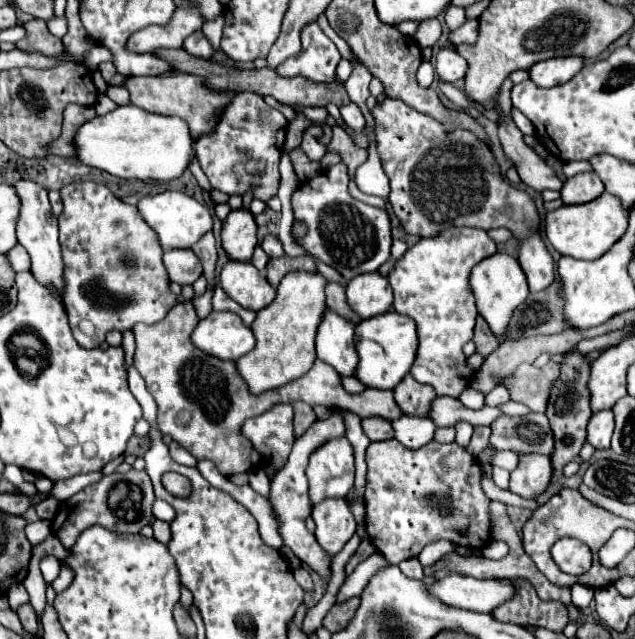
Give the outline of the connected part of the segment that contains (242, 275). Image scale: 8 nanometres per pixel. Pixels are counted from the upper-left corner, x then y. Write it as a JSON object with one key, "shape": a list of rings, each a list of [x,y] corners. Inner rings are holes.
{"shape":[[[229,259],[221,271],[219,285],[233,301],[251,311],[267,307],[277,295],[275,287],[249,261]]]}

